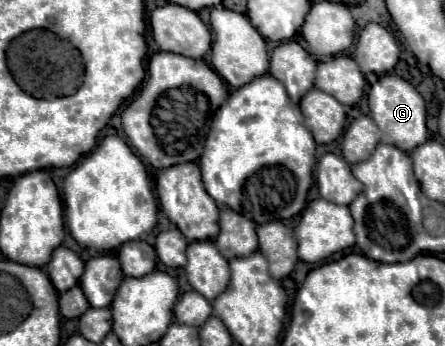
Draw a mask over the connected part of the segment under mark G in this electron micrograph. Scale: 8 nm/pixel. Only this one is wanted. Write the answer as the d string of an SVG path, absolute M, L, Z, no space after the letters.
M396 74L380 76L368 92L368 106L370 106L372 120L378 124L380 132L382 132L382 142L388 142L388 144L392 144L404 152L410 152L412 148L416 148L428 140L424 98L404 78L400 78Z

